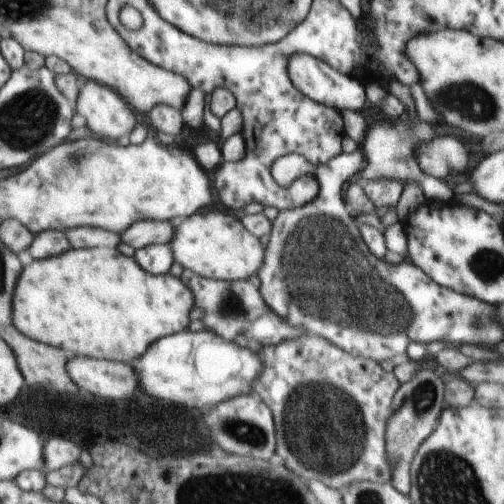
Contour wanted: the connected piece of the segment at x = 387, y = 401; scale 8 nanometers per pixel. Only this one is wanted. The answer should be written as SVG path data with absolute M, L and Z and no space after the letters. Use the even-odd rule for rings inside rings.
M315 334L299 336L299 338L289 338L289 340L281 342L279 346L256 346L255 349L259 350L259 354L263 354L263 359L266 360L266 369L263 370L262 376L258 378L258 381L252 387L252 393L258 395L259 398L263 398L262 401L267 406L271 406L271 410L275 410L274 437L279 438L279 450L274 450L275 460L279 456L289 470L293 470L299 478L305 478L305 481L309 478L311 478L311 482L319 482L321 480L328 486L336 487L340 491L349 484L356 482L389 483L391 481L393 464L387 458L389 444L386 442L386 429L389 428L389 420L394 412L394 394L401 387L398 379L395 378L392 372L383 370L374 359L350 354L349 351L335 346L329 339Z

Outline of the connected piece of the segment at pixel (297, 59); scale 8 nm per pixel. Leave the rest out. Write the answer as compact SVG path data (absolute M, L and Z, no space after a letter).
M307 54L291 56L291 66L287 70L291 70L293 86L313 102L339 110L359 110L365 102L365 92L355 80Z

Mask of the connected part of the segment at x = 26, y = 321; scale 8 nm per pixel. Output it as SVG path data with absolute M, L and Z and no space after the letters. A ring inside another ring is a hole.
M119 246L67 250L53 258L33 260L26 268L14 288L14 326L27 338L43 345L57 346L77 356L93 356L125 364L137 360L158 338L187 330L189 311L195 304L194 292L180 278L169 272L149 274L133 257L123 254Z

